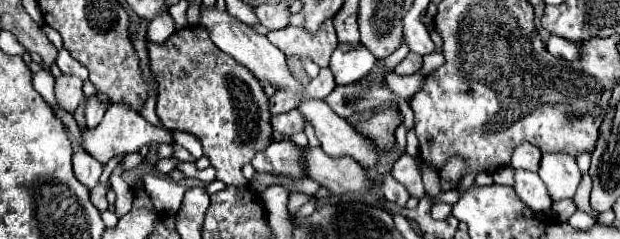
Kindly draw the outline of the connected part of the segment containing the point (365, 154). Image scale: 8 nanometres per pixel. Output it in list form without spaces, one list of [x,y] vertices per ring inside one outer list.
[[[303,98],[297,110],[309,120],[315,128],[315,136],[321,142],[321,148],[331,156],[353,156],[361,166],[373,168],[377,156],[373,146],[363,140],[341,116],[337,116],[325,100]]]

